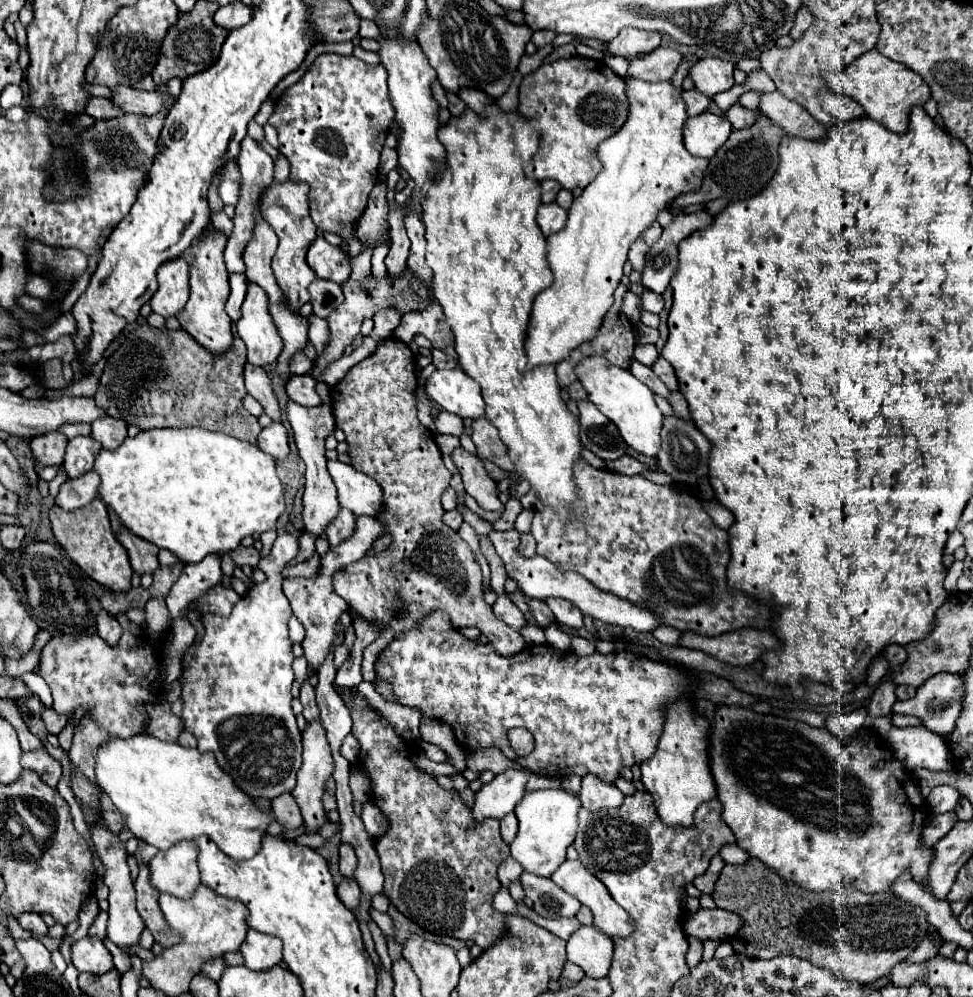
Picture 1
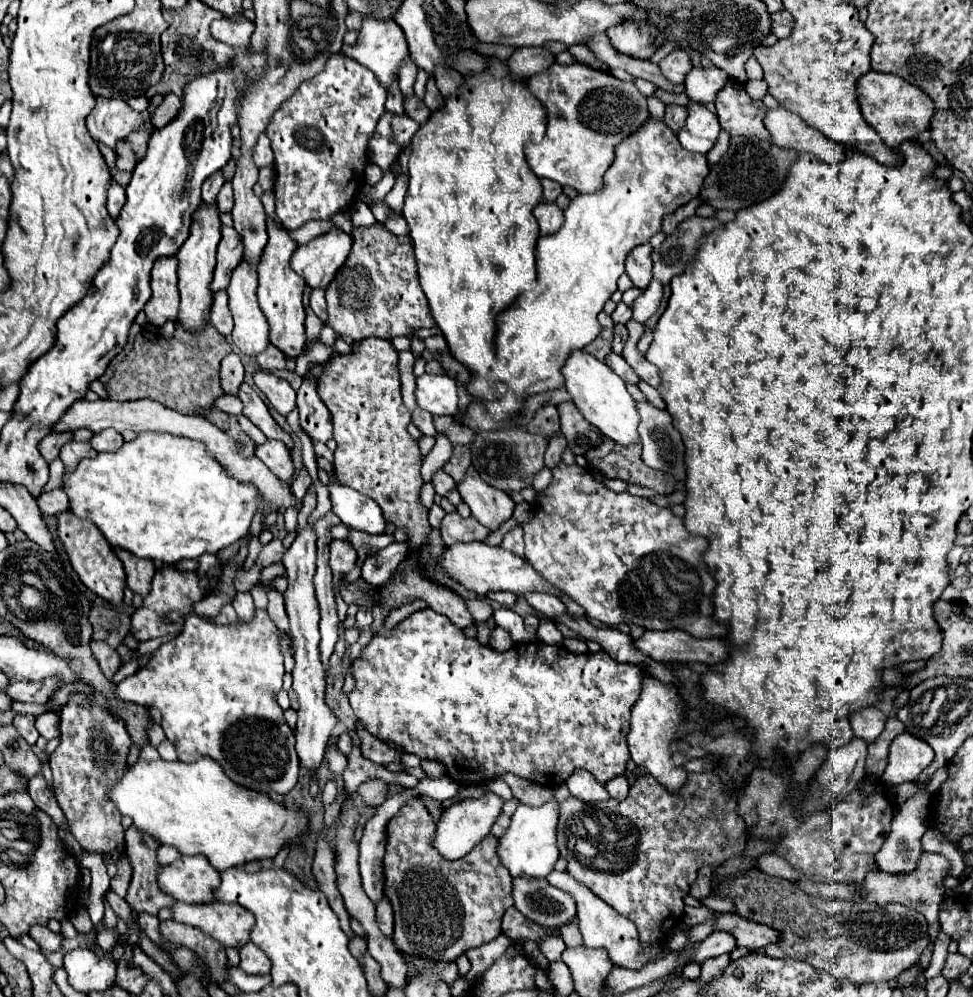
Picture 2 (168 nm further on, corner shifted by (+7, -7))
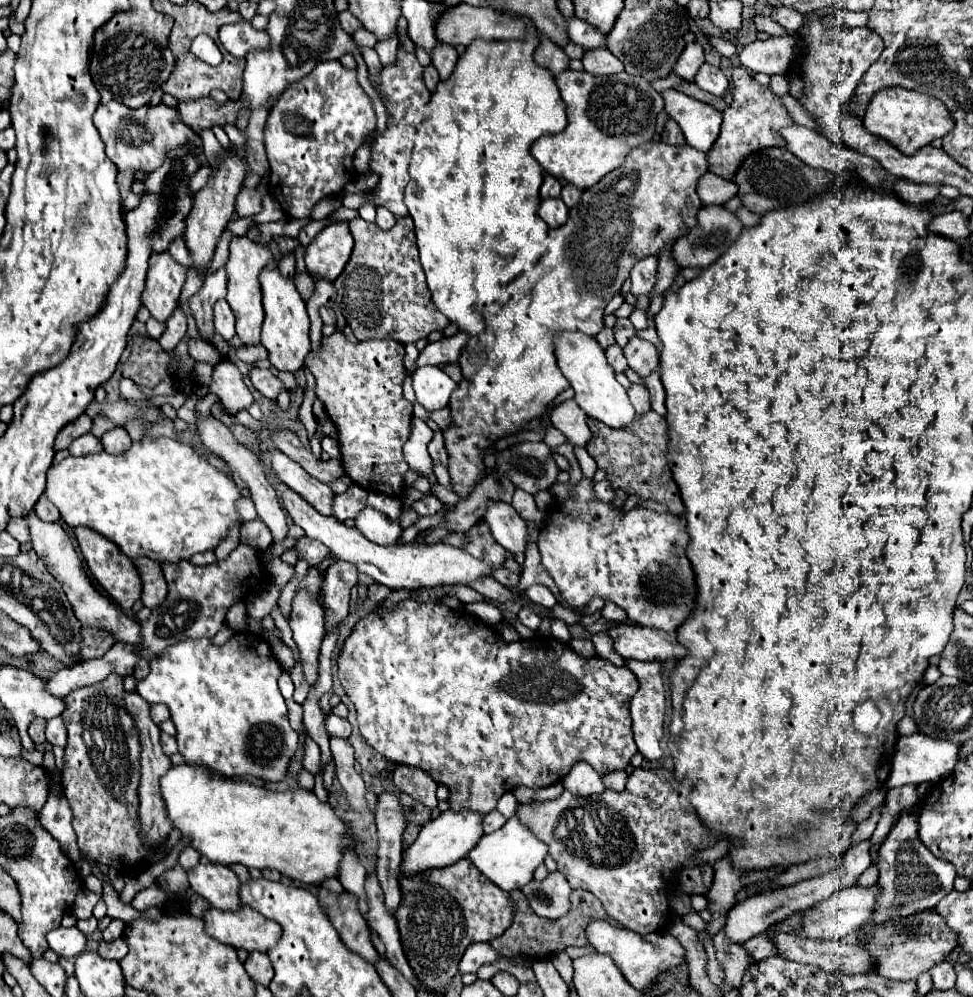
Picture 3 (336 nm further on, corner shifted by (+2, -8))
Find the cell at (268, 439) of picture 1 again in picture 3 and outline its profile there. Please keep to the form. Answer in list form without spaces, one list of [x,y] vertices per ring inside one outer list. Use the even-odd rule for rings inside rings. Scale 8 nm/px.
[[[279,451],[273,453],[273,461],[271,463],[273,463],[273,469],[277,471],[279,479],[291,491],[295,491],[299,497],[303,497],[321,515],[325,515],[325,517],[333,515],[333,509],[331,509],[333,491],[325,483],[313,479],[301,465],[291,461],[285,453],[279,453]]]

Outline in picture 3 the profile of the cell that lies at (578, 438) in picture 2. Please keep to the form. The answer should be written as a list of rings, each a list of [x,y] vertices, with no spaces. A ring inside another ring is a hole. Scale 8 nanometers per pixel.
[[[565,401],[551,411],[551,423],[559,429],[571,445],[585,445],[591,439],[585,411],[573,401]]]

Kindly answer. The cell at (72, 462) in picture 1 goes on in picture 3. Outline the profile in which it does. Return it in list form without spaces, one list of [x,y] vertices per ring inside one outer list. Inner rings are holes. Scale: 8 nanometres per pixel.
[[[85,433],[69,445],[71,455],[89,455],[89,453],[101,453],[101,451],[103,451],[103,445],[99,437],[95,437],[93,433]]]

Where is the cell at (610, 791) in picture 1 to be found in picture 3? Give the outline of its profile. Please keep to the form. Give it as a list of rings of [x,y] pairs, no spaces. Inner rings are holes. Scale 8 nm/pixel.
[[[579,761],[577,765],[573,765],[561,783],[567,791],[571,791],[575,795],[583,795],[583,797],[593,795],[593,793],[601,793],[605,789],[599,773],[595,773],[595,769],[591,765],[587,765],[585,761]]]

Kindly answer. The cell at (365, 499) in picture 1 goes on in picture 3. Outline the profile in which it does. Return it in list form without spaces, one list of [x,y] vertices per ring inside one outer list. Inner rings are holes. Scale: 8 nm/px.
[[[365,507],[357,519],[355,525],[365,537],[379,545],[399,545],[401,543],[401,525],[395,519],[389,519],[385,513],[379,513],[371,507]]]

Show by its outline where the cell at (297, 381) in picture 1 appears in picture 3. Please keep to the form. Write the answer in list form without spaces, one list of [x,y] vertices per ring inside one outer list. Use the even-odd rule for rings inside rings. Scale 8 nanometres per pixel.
[[[249,369],[249,379],[253,387],[269,399],[275,399],[277,393],[283,389],[283,383],[275,375],[271,375],[269,369]]]

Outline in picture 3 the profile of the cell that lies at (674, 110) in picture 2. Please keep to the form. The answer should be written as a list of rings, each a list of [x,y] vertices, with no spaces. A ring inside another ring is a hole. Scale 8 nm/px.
[[[673,119],[667,121],[665,131],[663,131],[663,137],[665,137],[665,141],[669,145],[685,145],[685,135],[683,135],[683,131],[679,129],[679,125]]]

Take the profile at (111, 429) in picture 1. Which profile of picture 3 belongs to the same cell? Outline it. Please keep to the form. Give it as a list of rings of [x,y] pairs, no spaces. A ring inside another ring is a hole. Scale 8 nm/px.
[[[115,427],[115,429],[107,431],[101,437],[101,441],[103,441],[105,451],[111,453],[111,455],[119,455],[119,453],[123,453],[123,451],[127,451],[131,447],[131,439],[129,439],[129,435],[127,435],[127,431],[123,427]]]

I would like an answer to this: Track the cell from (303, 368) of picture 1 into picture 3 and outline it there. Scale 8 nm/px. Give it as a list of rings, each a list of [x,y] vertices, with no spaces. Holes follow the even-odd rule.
[[[243,345],[235,349],[235,357],[245,363],[255,363],[255,361],[267,359],[267,351],[263,349],[263,345]]]

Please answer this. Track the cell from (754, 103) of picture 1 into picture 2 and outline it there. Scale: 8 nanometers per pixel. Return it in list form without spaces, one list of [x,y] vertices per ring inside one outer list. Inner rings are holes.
[[[748,80],[748,82],[744,84],[744,90],[748,92],[748,96],[750,96],[752,100],[762,100],[764,94],[768,92],[764,80]]]

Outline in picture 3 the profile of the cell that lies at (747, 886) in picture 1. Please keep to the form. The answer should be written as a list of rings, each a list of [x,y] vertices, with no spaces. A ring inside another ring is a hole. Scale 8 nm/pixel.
[[[935,911],[927,913],[917,913],[899,921],[891,921],[885,925],[875,925],[871,929],[871,941],[863,945],[875,959],[879,967],[879,975],[889,977],[889,979],[917,979],[919,973],[929,971],[933,965],[941,963],[947,959],[947,955],[957,947],[957,933],[947,927],[943,917]]]

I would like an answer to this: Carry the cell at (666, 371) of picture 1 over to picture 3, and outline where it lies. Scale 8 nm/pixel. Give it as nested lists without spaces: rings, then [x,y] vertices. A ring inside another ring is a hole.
[[[637,335],[629,339],[629,343],[623,347],[627,365],[639,375],[639,377],[647,377],[651,371],[655,371],[655,367],[659,365],[659,355],[657,349],[649,343],[639,339]]]

